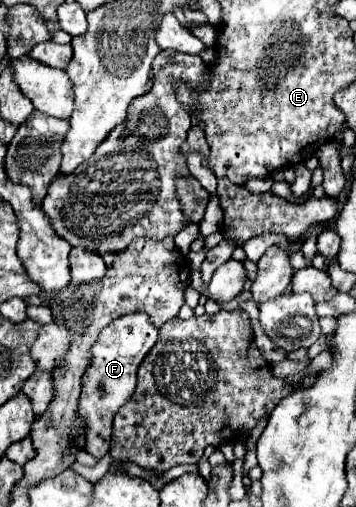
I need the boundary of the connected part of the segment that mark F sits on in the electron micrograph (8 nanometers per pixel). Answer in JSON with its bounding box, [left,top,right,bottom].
[80,313,158,459]

